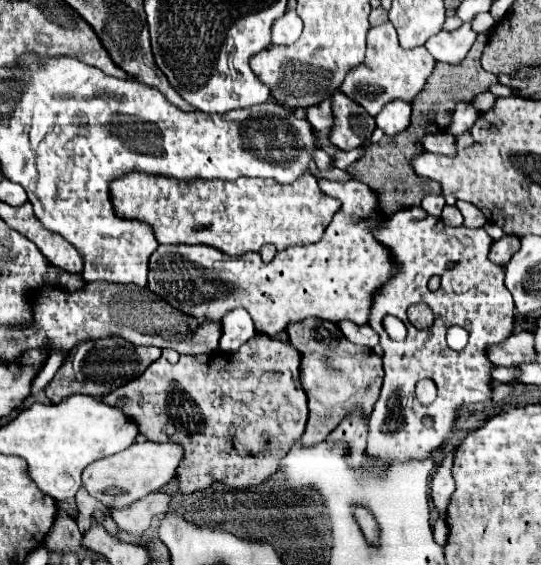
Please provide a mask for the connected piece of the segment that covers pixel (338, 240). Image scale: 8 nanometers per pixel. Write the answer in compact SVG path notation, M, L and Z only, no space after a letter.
M320 180L320 188L324 194L338 198L342 210L334 214L326 234L316 244L282 250L268 264L260 254L232 258L204 244L158 246L150 256L148 288L200 324L204 320L222 320L228 312L244 308L252 316L256 332L272 338L286 330L290 322L310 316L330 322L350 320L366 324L374 292L396 274L392 252L374 238L386 216L378 206L378 196L358 180Z

